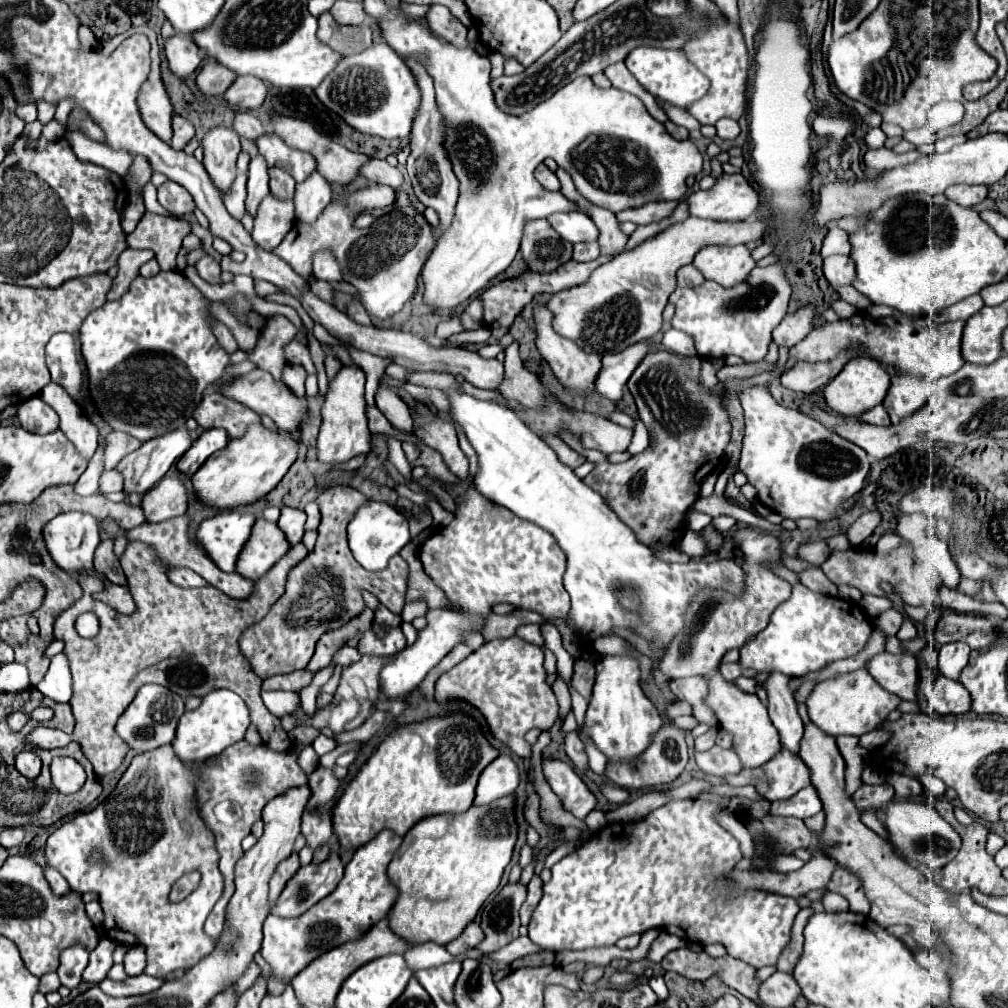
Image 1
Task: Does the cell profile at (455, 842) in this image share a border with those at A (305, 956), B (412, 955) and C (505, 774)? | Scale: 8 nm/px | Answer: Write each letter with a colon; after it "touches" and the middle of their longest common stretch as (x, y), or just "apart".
A: touches (391, 878)
B: touches (431, 941)
C: touches (493, 800)

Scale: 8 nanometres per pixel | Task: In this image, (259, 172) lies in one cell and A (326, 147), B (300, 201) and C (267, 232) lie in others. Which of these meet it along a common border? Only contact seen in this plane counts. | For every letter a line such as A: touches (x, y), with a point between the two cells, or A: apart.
A: apart
B: apart
C: touches (259, 204)

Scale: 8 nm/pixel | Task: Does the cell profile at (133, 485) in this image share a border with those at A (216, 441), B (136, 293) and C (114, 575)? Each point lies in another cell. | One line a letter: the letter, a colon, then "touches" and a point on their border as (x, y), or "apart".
A: touches (184, 453)
B: touches (163, 434)
C: apart

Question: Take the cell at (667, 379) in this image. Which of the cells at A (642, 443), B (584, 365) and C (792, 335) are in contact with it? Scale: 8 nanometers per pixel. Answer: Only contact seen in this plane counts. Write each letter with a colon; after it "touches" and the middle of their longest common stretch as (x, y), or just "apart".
A: touches (649, 436)
B: apart
C: apart

